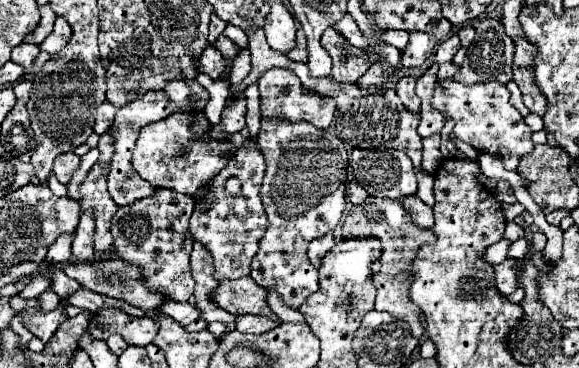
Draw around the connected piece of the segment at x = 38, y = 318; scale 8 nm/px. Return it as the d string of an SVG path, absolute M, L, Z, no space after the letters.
M60 302L58 308L54 308L52 312L26 312L26 328L40 338L42 342L48 342L52 338L52 334L56 332L56 328L66 320L66 306L68 302Z

